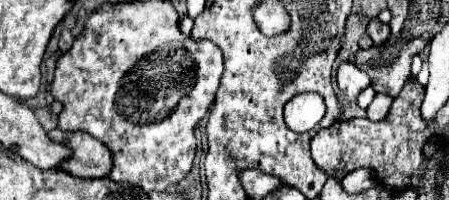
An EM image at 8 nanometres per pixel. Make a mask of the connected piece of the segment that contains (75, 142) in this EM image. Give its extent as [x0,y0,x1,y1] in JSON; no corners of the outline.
[61,133,111,177]

